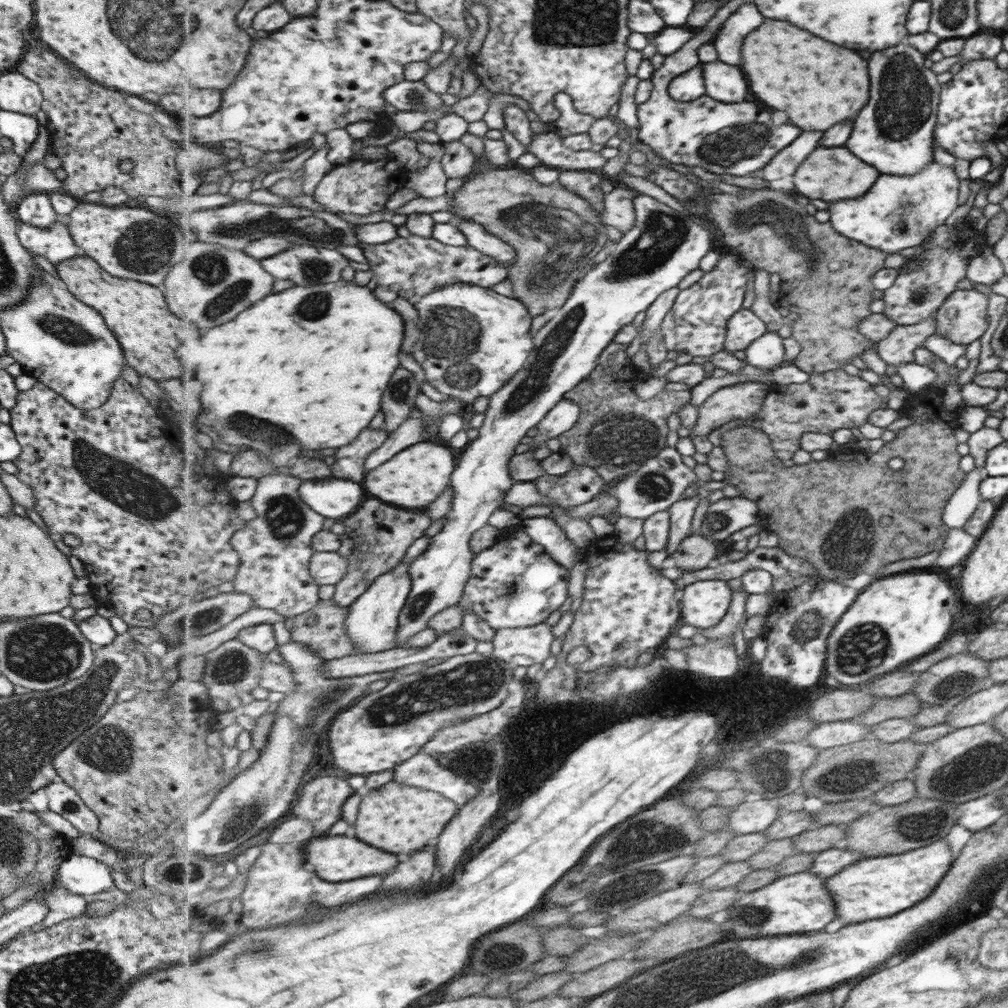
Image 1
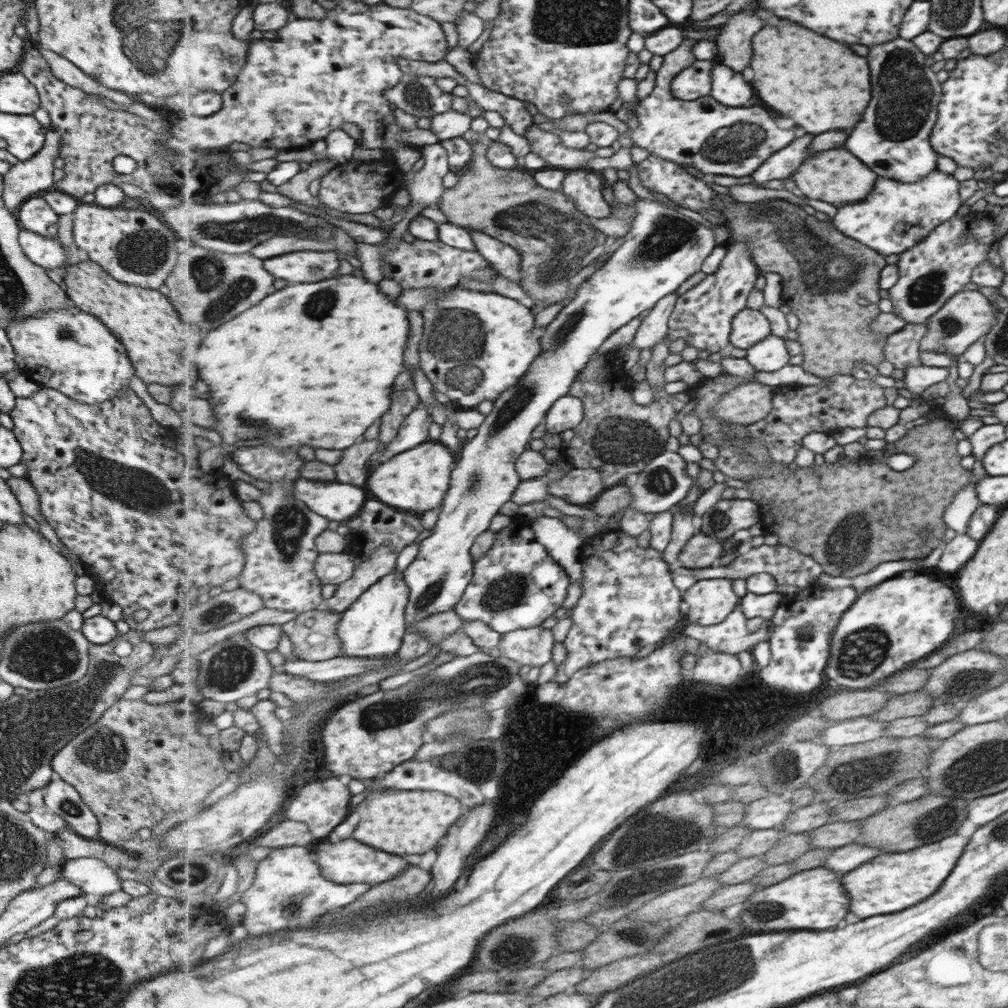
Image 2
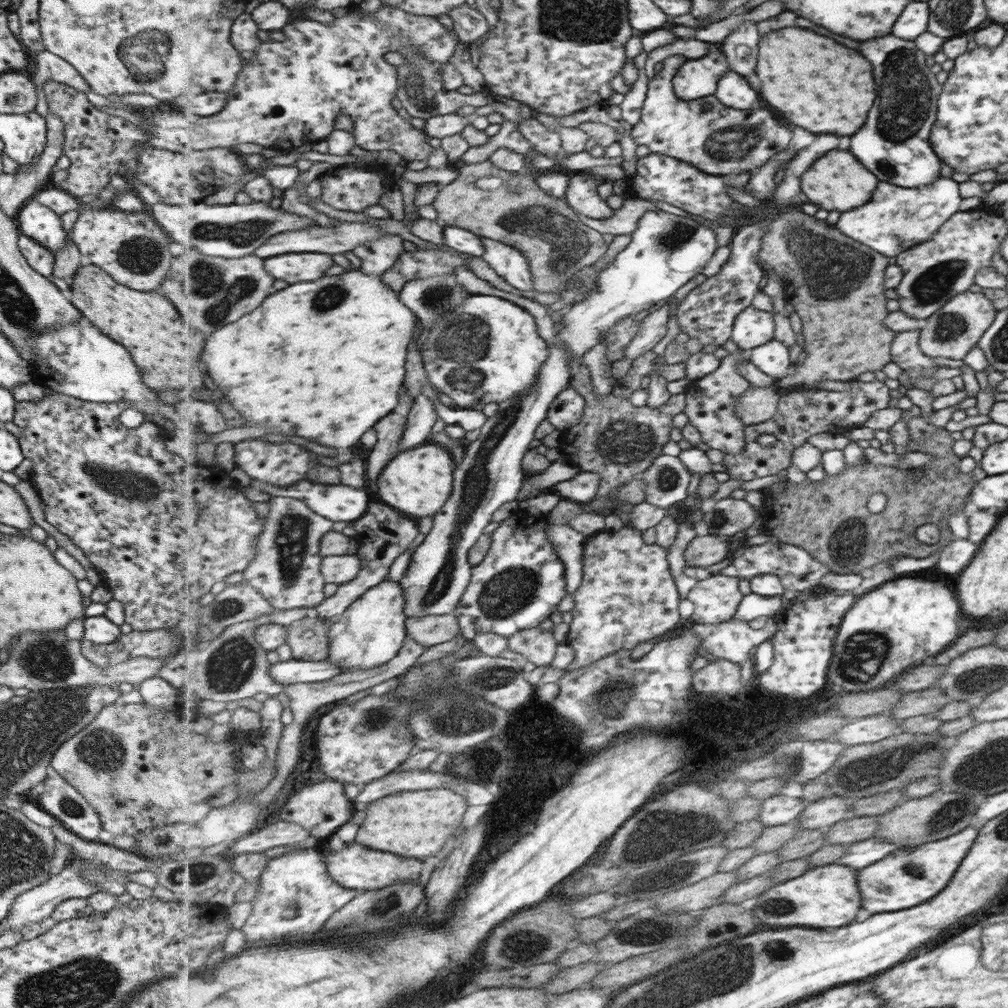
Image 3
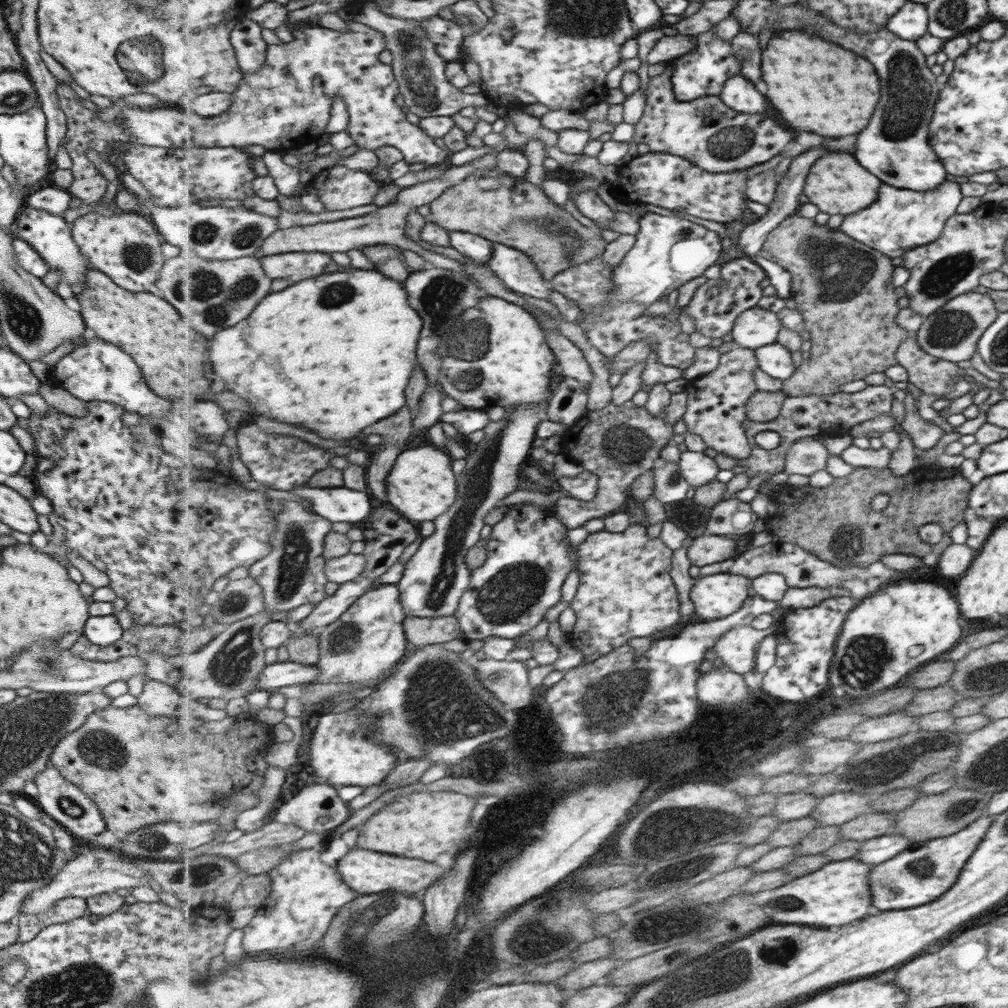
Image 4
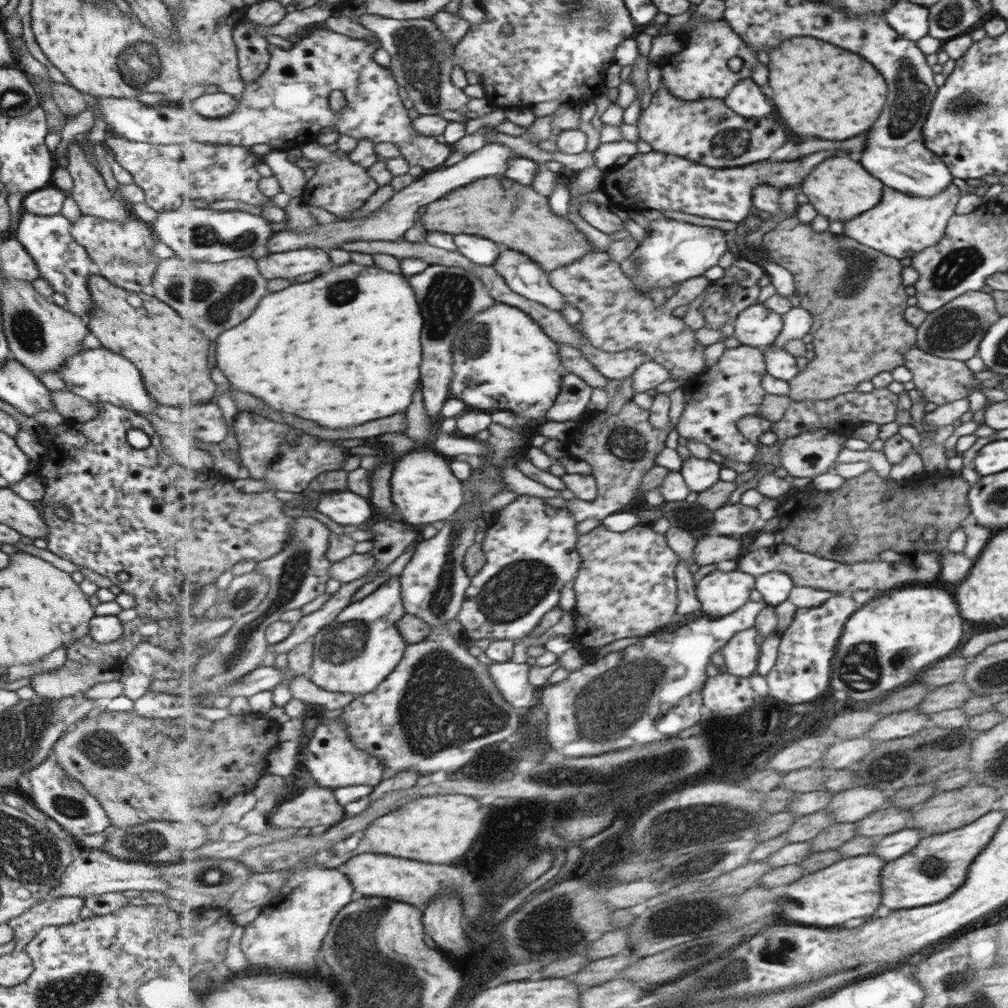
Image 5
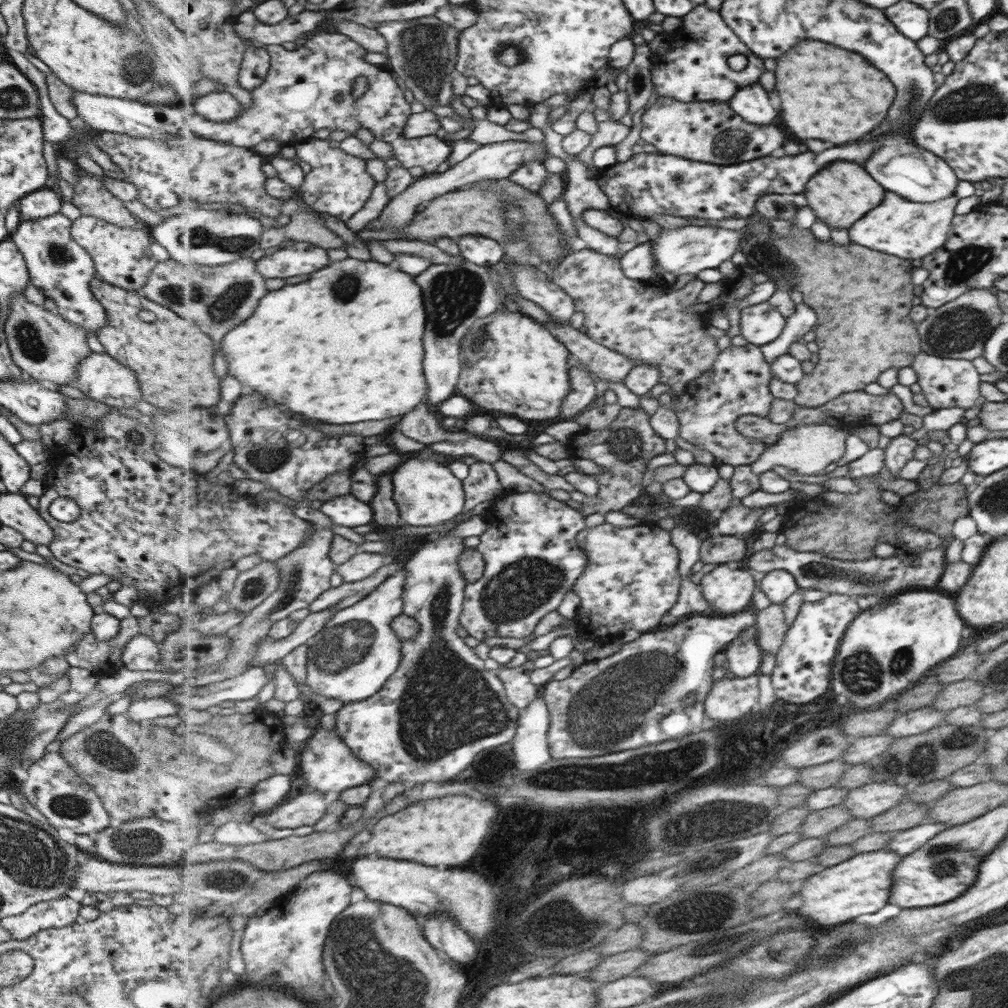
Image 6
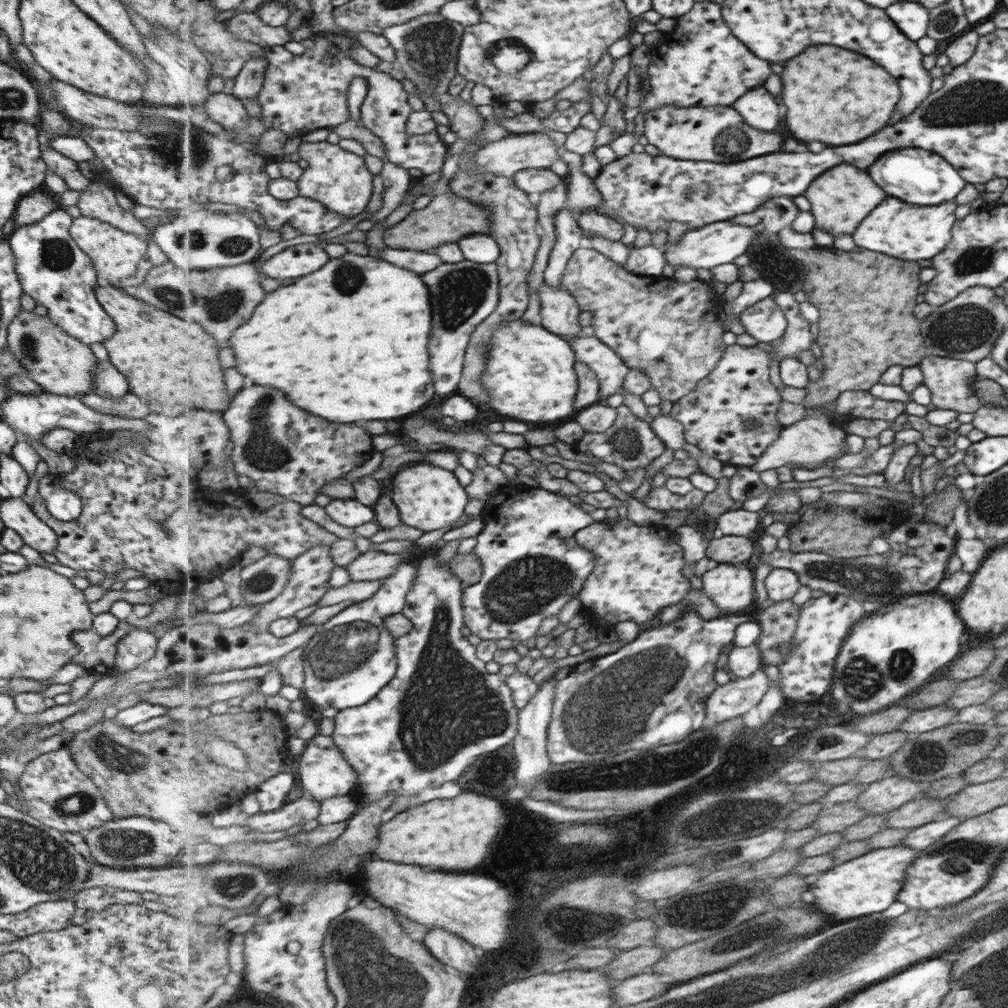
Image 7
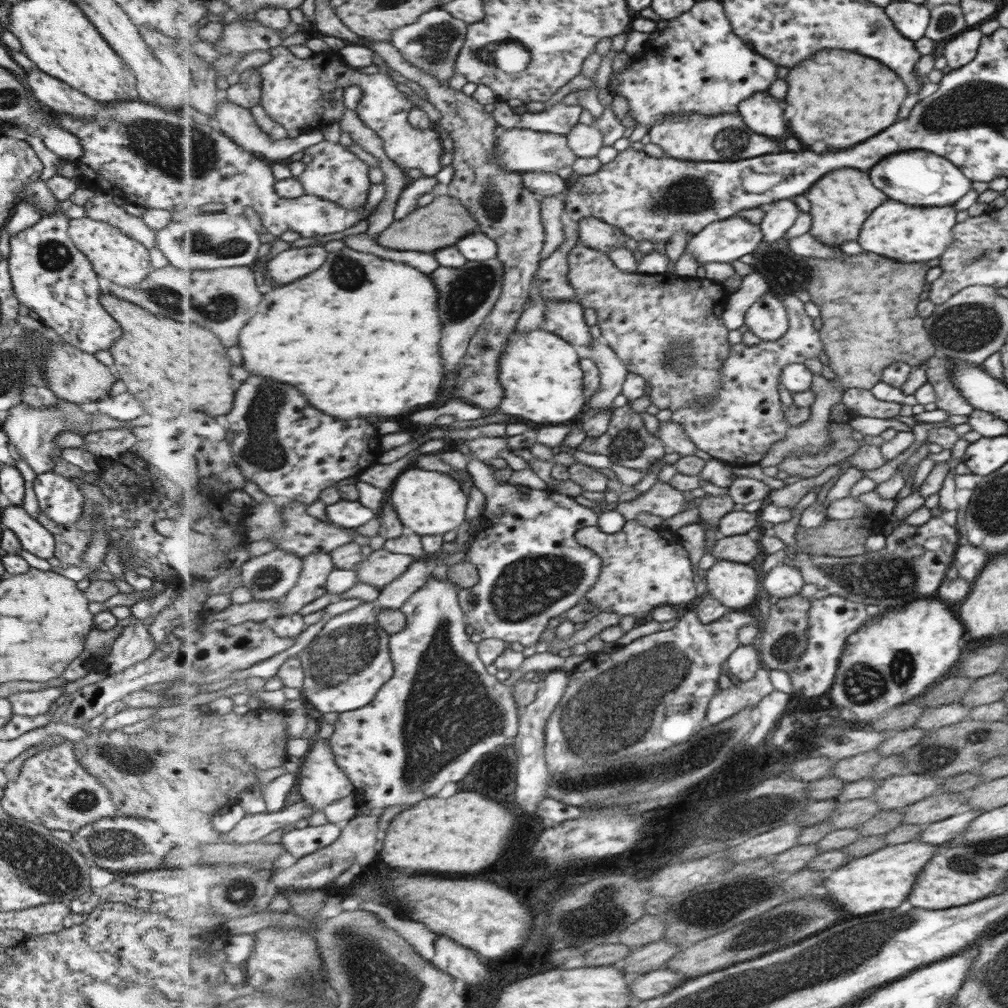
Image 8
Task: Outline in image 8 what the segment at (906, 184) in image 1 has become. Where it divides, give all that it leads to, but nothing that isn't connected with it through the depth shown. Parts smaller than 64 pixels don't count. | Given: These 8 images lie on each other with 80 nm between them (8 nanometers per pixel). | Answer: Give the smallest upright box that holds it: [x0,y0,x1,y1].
[857,200,955,263]

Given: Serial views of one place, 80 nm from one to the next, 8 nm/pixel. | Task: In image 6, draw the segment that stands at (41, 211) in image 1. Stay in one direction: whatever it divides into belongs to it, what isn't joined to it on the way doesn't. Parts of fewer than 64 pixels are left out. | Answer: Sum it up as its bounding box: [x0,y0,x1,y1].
[11,212,106,337]

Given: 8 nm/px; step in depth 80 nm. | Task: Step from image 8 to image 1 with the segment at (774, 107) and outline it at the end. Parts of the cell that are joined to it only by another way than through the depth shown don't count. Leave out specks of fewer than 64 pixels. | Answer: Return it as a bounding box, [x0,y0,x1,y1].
[703,62,751,104]

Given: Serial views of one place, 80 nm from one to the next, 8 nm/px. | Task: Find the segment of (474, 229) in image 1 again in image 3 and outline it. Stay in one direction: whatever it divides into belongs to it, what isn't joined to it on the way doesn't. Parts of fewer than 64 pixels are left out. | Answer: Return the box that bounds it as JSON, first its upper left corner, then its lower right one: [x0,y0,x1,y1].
[480,237,537,291]

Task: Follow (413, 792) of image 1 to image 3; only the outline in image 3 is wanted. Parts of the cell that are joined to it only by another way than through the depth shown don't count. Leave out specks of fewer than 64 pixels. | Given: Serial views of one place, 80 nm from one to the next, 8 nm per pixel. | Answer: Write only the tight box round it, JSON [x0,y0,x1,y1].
[356,790,467,858]

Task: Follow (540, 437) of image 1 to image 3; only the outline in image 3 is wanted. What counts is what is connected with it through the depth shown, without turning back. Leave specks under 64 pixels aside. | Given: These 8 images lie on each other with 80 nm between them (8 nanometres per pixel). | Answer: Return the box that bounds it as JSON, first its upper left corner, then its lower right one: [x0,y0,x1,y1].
[549,383,586,431]

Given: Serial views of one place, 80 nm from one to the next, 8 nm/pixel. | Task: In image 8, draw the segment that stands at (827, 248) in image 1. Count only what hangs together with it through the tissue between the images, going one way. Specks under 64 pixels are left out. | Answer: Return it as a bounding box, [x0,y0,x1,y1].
[803,254,935,390]

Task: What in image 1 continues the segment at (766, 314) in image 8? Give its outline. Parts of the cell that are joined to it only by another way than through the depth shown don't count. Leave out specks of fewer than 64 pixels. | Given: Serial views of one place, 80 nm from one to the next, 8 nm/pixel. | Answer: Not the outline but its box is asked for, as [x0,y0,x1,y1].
[726,308,768,351]

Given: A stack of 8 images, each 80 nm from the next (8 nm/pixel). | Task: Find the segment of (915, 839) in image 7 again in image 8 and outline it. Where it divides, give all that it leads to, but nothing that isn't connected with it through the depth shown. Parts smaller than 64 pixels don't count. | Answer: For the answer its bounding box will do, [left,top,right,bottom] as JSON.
[917,809,982,844]

